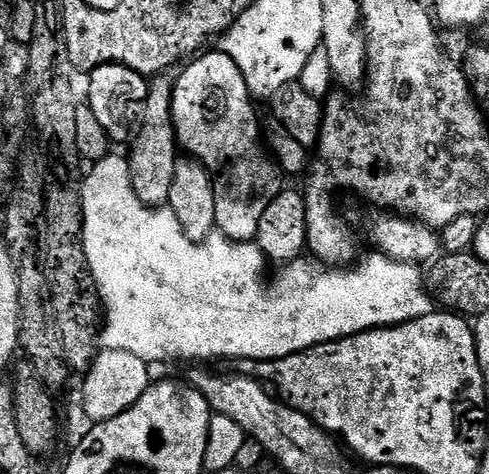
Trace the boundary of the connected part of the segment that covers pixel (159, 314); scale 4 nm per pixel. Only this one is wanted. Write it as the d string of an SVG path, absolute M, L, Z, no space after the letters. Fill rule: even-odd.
M110 155L102 161L96 162L90 169L93 170L90 171L89 177L87 173L81 186L81 210L83 211L83 235L81 238L85 244L85 254L87 263L91 267L93 282L97 285L97 292L103 306L104 344L110 349L131 351L131 355L139 355L139 359L143 359L147 363L173 361L176 357L182 357L185 361L191 360L192 357L230 357L230 359L242 357L272 363L287 355L304 353L305 350L316 345L326 345L328 341L338 341L356 333L366 333L369 329L384 329L386 325L402 325L434 312L435 298L427 288L426 274L422 270L420 273L417 270L420 268L416 264L396 261L376 251L370 252L371 255L366 261L358 260L352 267L330 267L324 261L302 255L282 268L285 270L278 275L277 285L273 285L269 289L268 283L261 278L261 272L264 271L265 265L267 266L267 258L262 253L260 245L231 241L219 231L210 233L203 243L192 241L183 231L183 227L179 227L179 219L175 219L172 209L147 206L141 202L139 195L135 195L133 182L127 176L127 161L124 156Z

